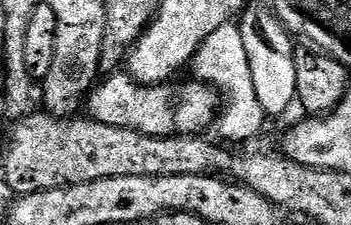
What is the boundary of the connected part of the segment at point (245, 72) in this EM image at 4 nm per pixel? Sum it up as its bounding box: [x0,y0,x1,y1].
[189,23,267,141]

